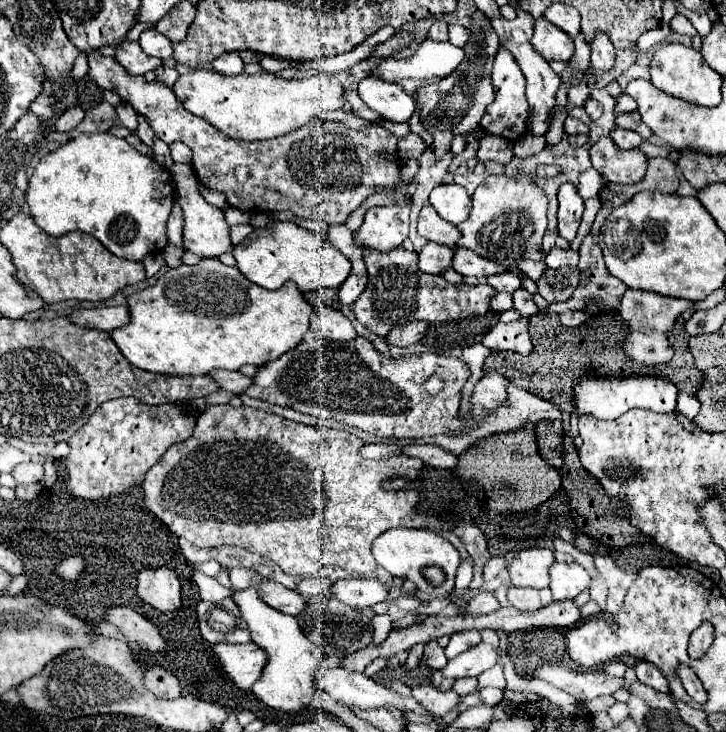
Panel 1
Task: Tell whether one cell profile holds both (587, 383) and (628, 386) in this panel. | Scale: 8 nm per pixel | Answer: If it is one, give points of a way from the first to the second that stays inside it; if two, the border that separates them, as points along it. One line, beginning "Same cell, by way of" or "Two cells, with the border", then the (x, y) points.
Same cell, by way of (619, 397)

